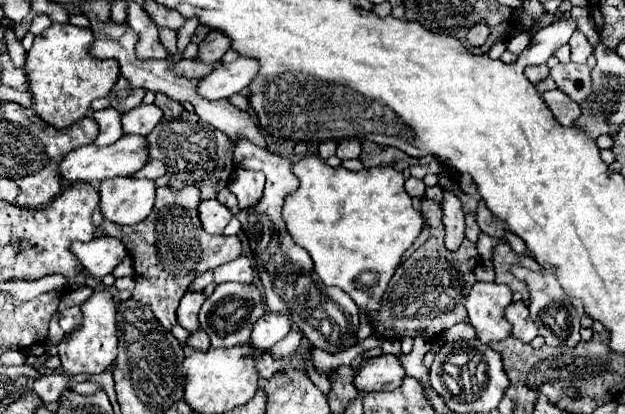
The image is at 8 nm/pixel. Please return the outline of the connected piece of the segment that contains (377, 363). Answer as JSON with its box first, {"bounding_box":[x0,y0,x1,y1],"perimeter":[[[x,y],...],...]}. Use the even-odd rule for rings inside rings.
{"bounding_box":[352,355,404,391],"perimeter":[[[380,355],[362,361],[358,369],[352,369],[352,383],[358,391],[394,391],[404,381],[404,369],[394,355]]]}

